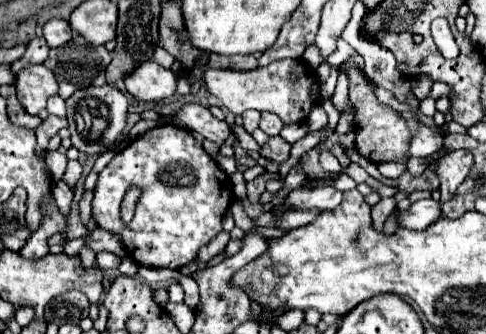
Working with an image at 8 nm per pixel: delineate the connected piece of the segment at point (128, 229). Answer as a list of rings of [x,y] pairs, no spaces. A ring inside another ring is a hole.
[[[162,123],[144,135],[136,137],[124,151],[116,153],[112,161],[100,173],[100,179],[94,189],[92,213],[98,221],[98,227],[118,233],[124,241],[128,255],[144,267],[170,267],[180,269],[196,259],[200,247],[208,245],[220,231],[222,231],[222,215],[232,203],[232,183],[230,177],[216,165],[216,161],[204,151],[200,141],[186,129]],[[138,185],[142,187],[142,197],[136,205],[134,219],[124,225],[120,219],[120,203],[128,187]]]

